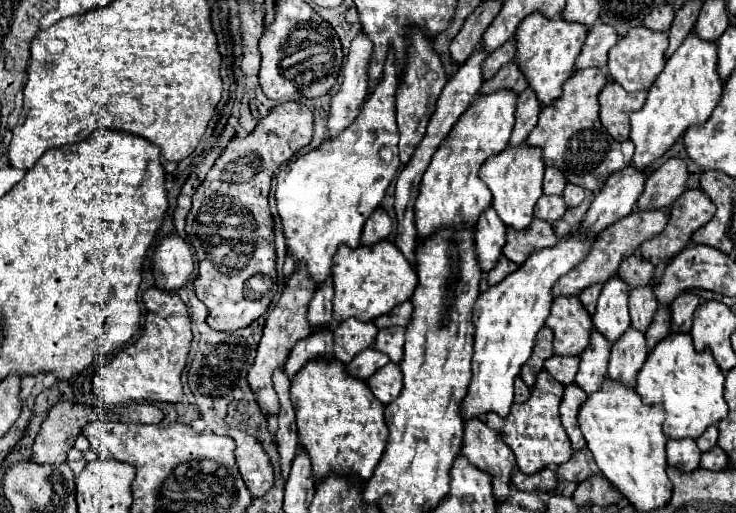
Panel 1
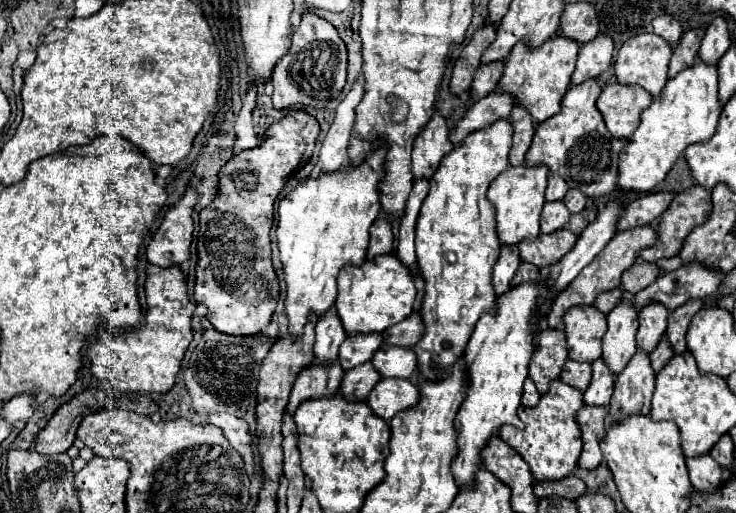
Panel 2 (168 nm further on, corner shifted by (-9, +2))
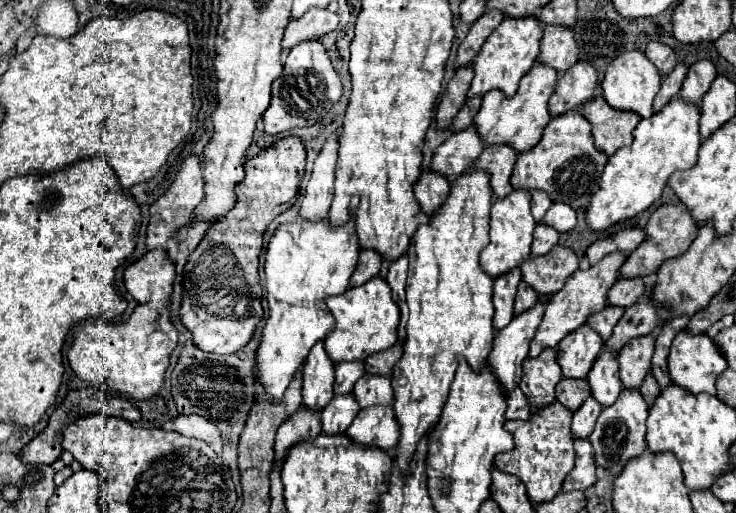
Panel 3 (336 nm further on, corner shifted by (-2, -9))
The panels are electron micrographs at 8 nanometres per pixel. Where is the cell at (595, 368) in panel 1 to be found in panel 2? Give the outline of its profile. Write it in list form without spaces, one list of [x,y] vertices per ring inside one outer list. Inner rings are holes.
[[[596,359],[592,363],[592,381],[584,393],[584,403],[588,405],[608,405],[614,391],[614,375],[606,369],[606,363]]]

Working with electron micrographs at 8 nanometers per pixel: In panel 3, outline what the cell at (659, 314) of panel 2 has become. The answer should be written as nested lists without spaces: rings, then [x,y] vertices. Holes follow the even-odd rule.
[[[641,336],[631,340],[623,352],[619,352],[619,378],[623,382],[623,388],[633,390],[639,388],[643,378],[649,374],[651,368],[651,356],[655,350],[655,336]]]

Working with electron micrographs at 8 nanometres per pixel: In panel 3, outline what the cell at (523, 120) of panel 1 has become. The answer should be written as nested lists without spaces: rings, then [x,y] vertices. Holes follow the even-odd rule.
[[[501,144],[501,146],[493,146],[481,152],[481,156],[473,162],[471,170],[487,170],[491,176],[491,190],[495,194],[495,198],[505,198],[513,192],[511,184],[509,184],[509,176],[513,172],[517,160],[517,152],[513,152],[509,146]]]

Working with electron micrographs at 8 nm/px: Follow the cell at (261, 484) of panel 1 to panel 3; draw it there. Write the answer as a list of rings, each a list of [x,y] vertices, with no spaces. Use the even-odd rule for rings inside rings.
[[[179,414],[177,418],[171,420],[171,428],[183,436],[191,436],[191,438],[199,438],[203,440],[205,444],[209,444],[217,454],[221,454],[221,448],[223,448],[223,440],[221,440],[221,434],[217,430],[217,424],[203,418],[203,416],[197,416],[197,414],[189,414],[189,416],[183,416]]]

